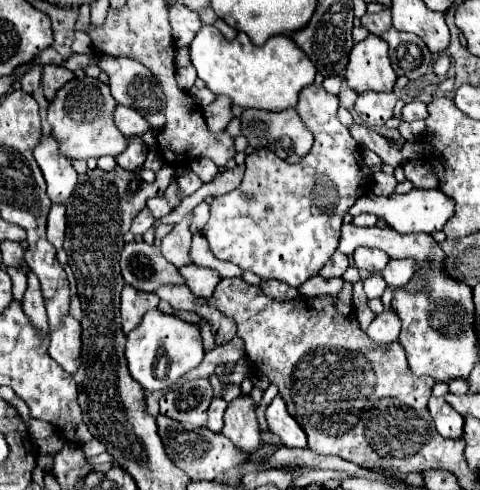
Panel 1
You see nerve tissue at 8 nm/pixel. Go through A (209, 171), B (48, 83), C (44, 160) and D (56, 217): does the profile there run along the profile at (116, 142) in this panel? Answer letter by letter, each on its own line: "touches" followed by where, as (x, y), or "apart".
A: apart
B: touches (63, 85)
C: touches (59, 148)
D: apart

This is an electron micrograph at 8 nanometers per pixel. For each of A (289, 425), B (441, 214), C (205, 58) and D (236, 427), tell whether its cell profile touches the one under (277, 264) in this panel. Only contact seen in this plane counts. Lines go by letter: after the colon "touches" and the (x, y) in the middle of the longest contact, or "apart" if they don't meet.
A: apart
B: touches (356, 199)
C: touches (300, 91)
D: apart

